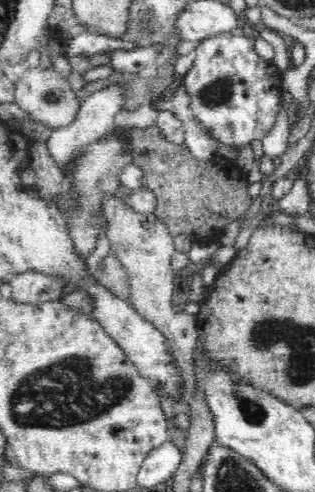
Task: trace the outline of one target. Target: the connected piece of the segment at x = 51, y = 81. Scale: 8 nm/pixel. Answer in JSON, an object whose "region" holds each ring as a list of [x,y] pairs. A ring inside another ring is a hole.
{"region":[[[28,67],[18,70],[18,82],[16,83],[16,104],[25,112],[28,112],[29,121],[35,121],[38,125],[45,124],[45,130],[53,131],[71,124],[79,112],[80,104],[77,96],[71,91],[70,82],[66,82],[54,69],[41,70],[38,67]]]}

